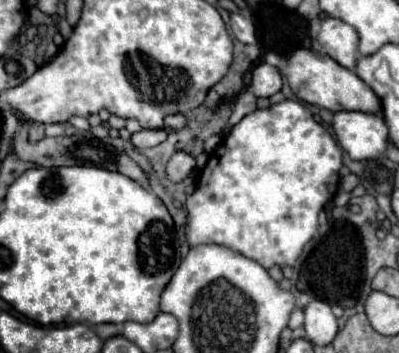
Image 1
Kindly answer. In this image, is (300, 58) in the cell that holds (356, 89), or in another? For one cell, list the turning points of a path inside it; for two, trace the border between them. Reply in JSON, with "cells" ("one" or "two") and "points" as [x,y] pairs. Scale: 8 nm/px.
{"cells":"one","points":[[353,82]]}

